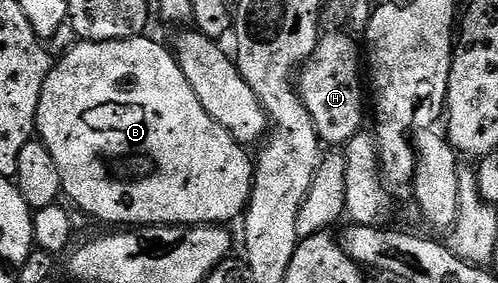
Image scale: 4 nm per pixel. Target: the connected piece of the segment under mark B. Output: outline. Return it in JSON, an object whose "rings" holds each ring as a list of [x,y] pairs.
{"rings":[[[150,35],[133,36],[129,40],[106,40],[105,42],[86,42],[76,43],[74,48],[70,48],[68,52],[64,52],[62,56],[54,61],[53,67],[49,75],[45,78],[45,86],[41,90],[41,102],[37,106],[37,118],[35,126],[37,129],[38,139],[43,141],[44,146],[49,150],[49,154],[53,154],[53,162],[57,162],[57,170],[61,174],[61,182],[63,183],[62,195],[68,196],[81,211],[87,216],[92,216],[95,220],[104,220],[107,224],[115,224],[111,226],[190,226],[193,224],[214,224],[216,226],[230,225],[230,220],[238,221],[243,213],[247,210],[247,203],[251,200],[251,191],[253,190],[253,182],[255,181],[255,160],[253,159],[244,145],[238,144],[229,134],[229,130],[225,130],[217,122],[213,122],[213,118],[209,118],[209,114],[205,114],[205,106],[201,106],[201,102],[197,102],[197,94],[193,94],[193,86],[189,86],[189,82],[185,82],[185,74],[181,74],[181,66],[179,61],[175,59],[170,47],[162,48],[155,40],[150,40]]]}

